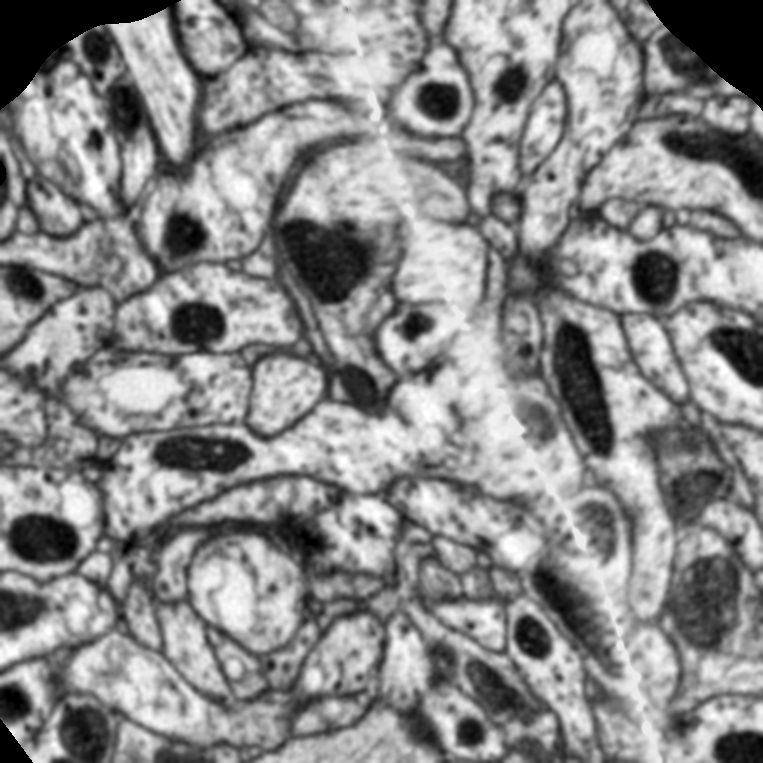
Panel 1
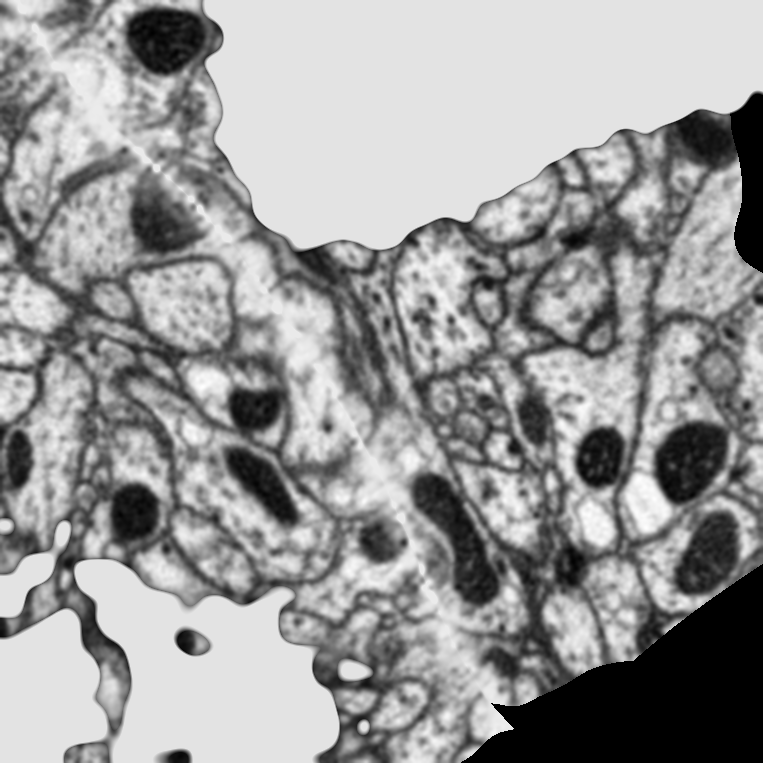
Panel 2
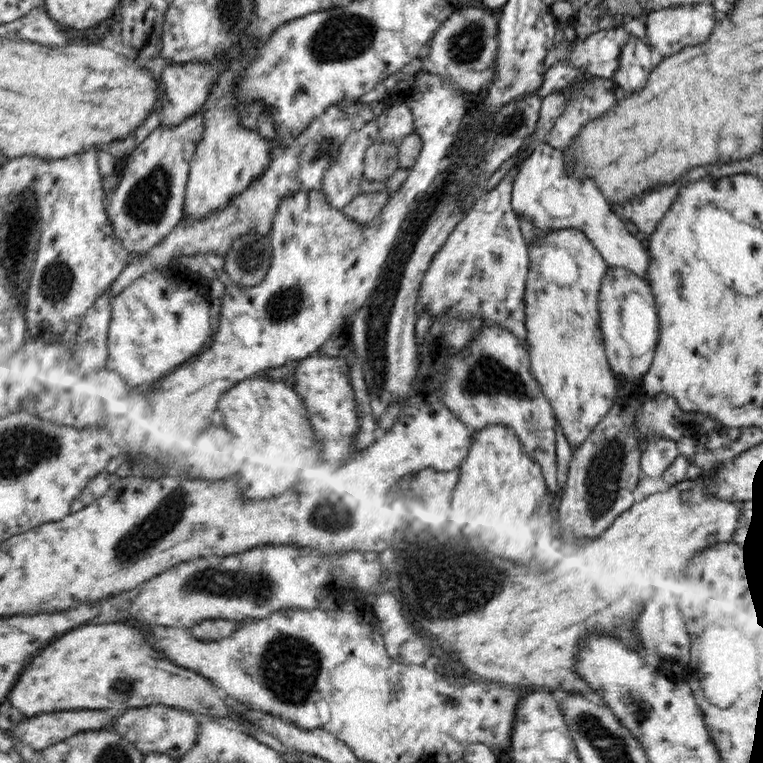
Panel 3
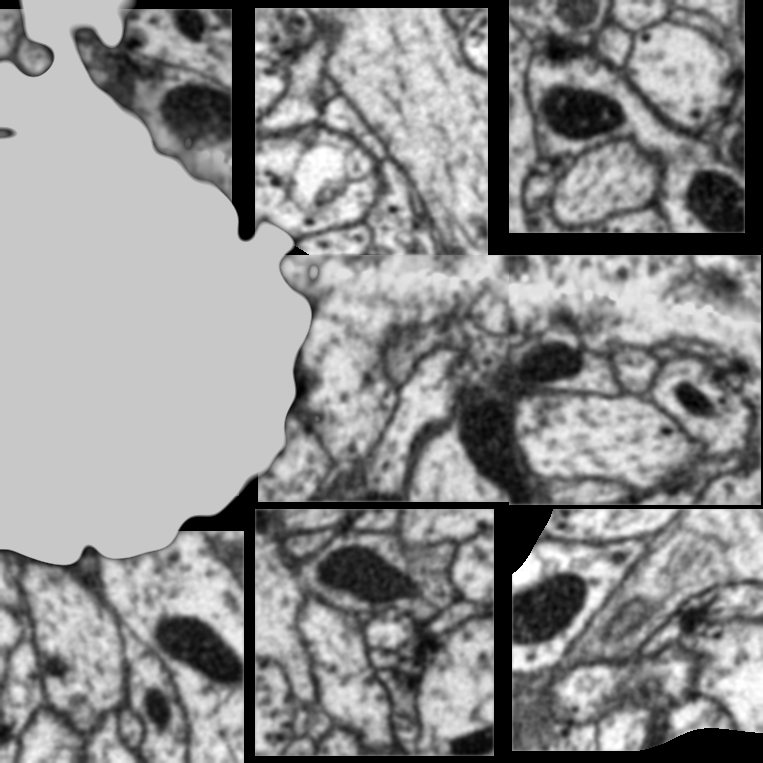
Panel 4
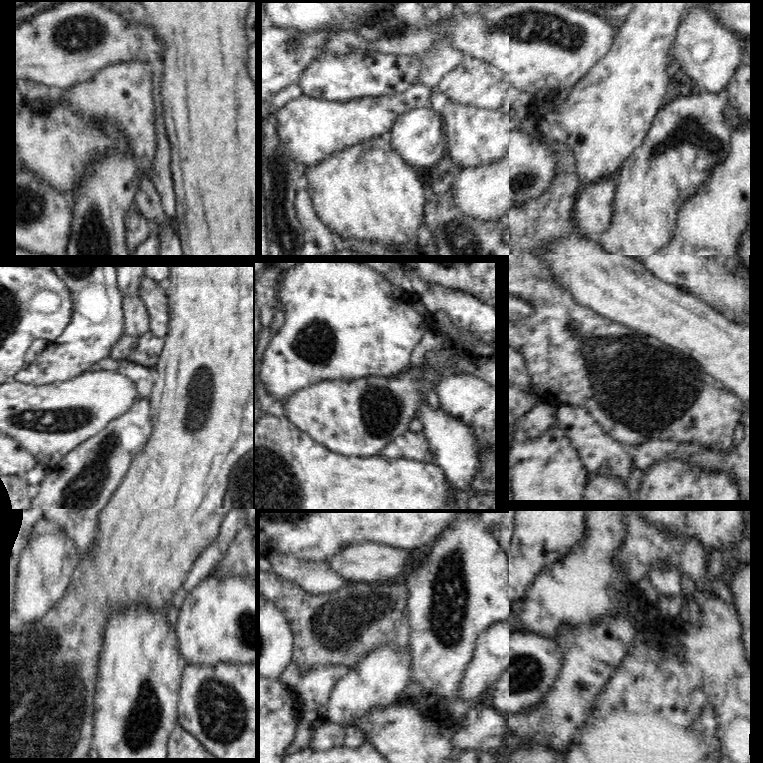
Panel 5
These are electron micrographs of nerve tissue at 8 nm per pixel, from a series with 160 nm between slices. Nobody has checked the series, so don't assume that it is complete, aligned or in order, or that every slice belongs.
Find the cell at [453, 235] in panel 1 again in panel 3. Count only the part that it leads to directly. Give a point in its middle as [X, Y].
[499, 490]

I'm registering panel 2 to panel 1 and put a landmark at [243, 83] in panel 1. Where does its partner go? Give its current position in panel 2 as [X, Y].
[22, 92]

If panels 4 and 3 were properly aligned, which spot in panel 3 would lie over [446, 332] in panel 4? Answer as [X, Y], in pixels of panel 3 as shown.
[377, 620]

